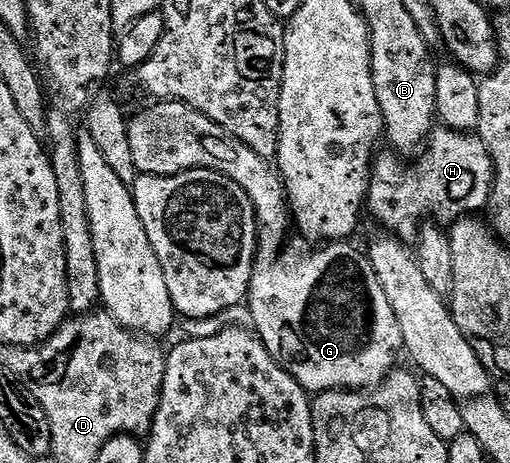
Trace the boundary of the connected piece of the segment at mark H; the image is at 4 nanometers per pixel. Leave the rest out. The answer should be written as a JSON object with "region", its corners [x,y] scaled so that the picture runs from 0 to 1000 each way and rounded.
{"region":[[[871,272],[851,274],[837,317],[816,339],[820,346],[796,363],[786,348],[792,343],[776,326],[761,326],[733,343],[720,458],[759,499],[771,501],[763,505],[776,516],[816,521],[827,482],[843,471],[859,486],[880,488],[922,462],[941,460],[935,456],[957,443],[959,421],[967,417],[967,346],[941,294]]]}

